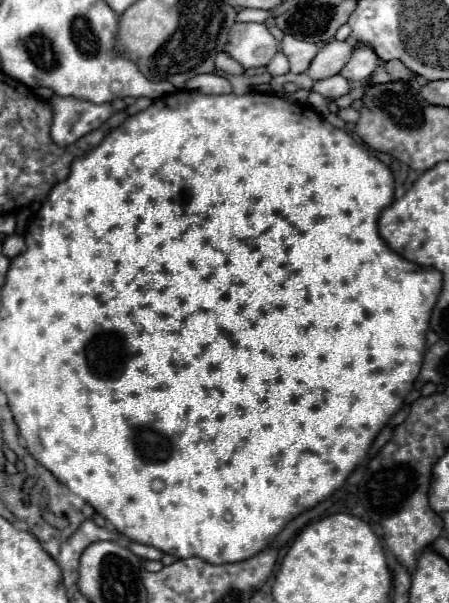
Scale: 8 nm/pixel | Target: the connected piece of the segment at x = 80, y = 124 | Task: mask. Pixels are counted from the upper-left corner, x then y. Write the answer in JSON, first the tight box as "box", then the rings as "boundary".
{"box":[49,98,113,146],"boundary":[[[49,98],[53,110],[51,138],[57,146],[69,146],[85,134],[101,128],[113,114],[111,104],[91,104],[77,98]]]}

